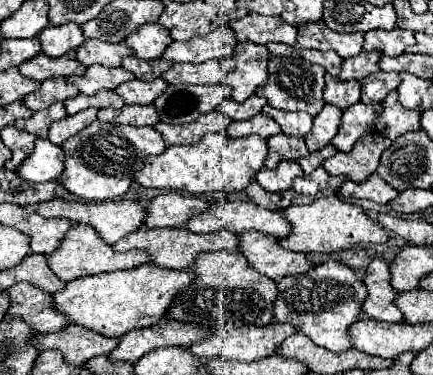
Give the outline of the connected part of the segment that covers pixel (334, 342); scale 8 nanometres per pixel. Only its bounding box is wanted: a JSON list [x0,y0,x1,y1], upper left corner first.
[273,261,365,353]

